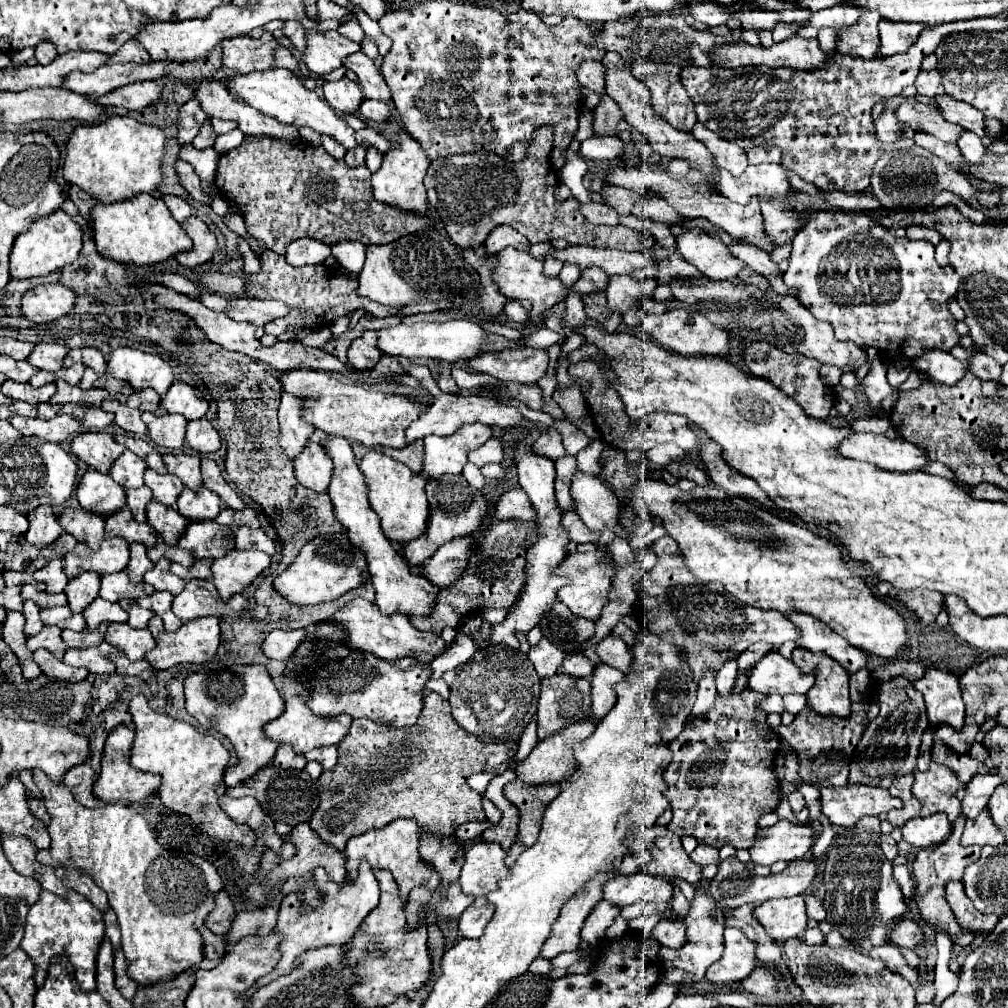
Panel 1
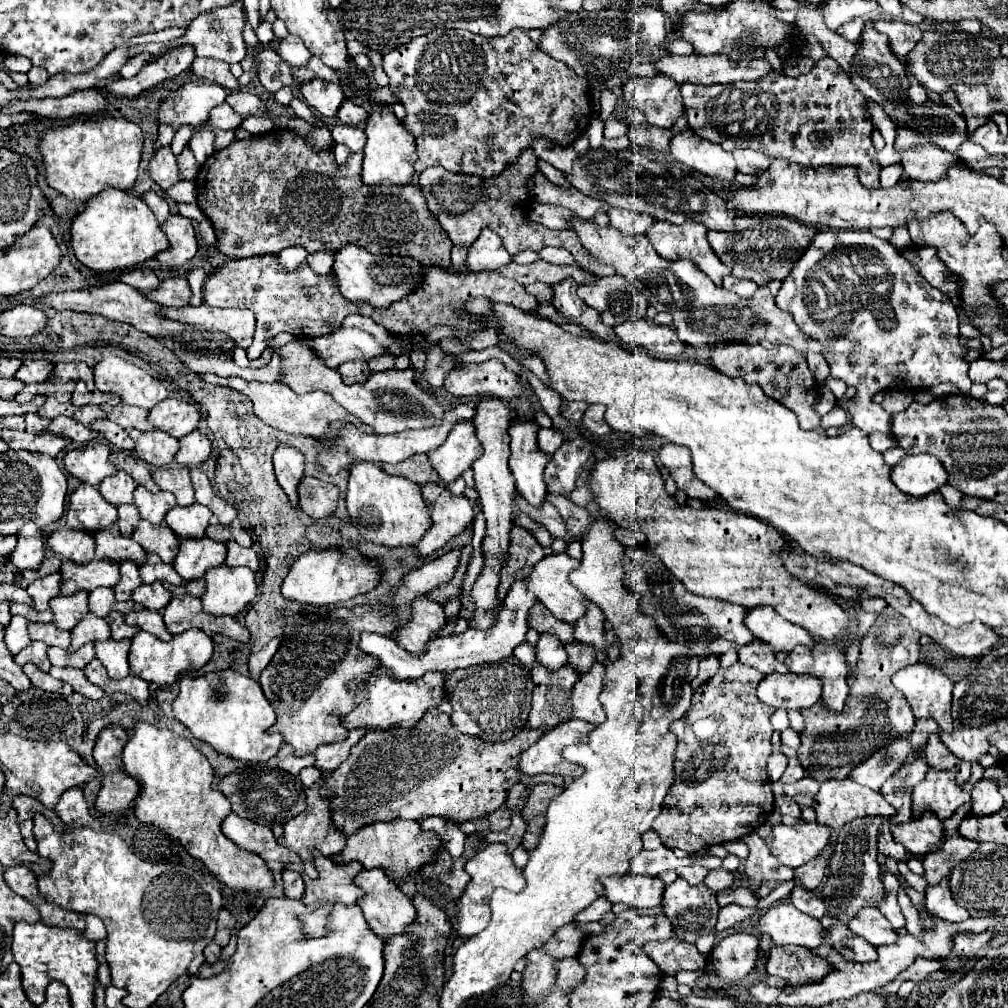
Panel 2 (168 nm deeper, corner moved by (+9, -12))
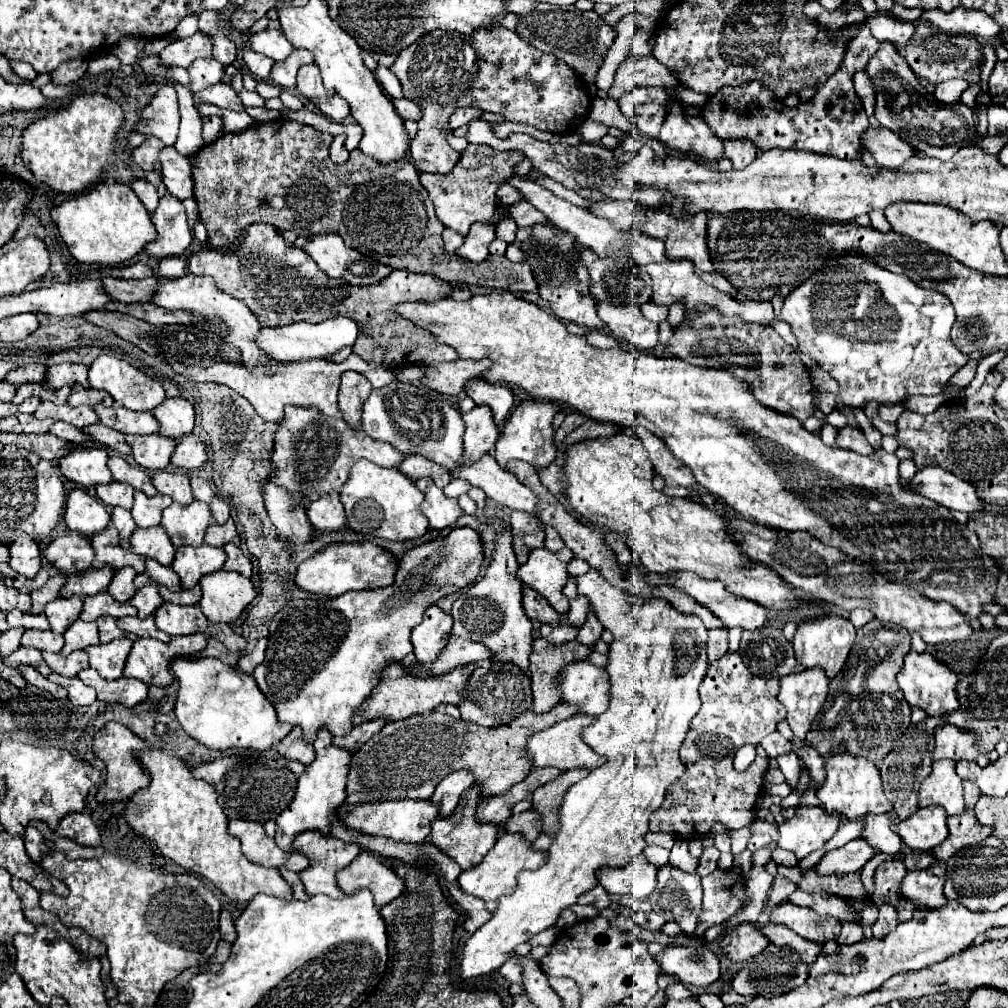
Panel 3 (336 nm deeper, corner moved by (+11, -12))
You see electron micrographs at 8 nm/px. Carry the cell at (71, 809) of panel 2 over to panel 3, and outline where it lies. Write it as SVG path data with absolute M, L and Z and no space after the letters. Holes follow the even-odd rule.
M68 814L60 820L56 834L60 838L70 838L82 846L100 846L100 832L90 816Z

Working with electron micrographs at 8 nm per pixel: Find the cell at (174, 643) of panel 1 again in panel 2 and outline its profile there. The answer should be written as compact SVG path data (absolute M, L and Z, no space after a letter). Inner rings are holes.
M186 630L184 634L176 634L170 642L162 642L156 636L148 634L148 632L138 632L132 638L132 648L130 648L130 672L138 678L144 678L146 682L154 682L154 684L172 684L180 674L190 674L200 670L208 660L212 658L212 638L202 632L202 630Z

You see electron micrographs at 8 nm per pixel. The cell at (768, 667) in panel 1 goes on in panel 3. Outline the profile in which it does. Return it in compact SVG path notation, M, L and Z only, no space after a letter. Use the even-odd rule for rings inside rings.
M822 668L802 670L780 680L778 700L788 710L788 724L796 738L806 738L810 724L826 704L828 686L830 678L822 672Z

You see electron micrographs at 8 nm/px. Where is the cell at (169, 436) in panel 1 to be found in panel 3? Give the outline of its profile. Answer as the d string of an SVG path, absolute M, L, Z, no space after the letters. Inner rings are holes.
M160 434L126 436L126 444L132 448L132 458L136 464L152 472L164 470L170 464L170 456L176 448L172 438L164 438Z

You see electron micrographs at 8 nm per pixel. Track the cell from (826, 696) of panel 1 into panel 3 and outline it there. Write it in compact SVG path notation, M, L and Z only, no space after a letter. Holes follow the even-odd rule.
M826 614L826 616L802 622L796 630L792 644L794 644L794 652L796 652L796 658L800 664L804 664L806 668L820 666L826 670L826 674L830 678L834 678L842 670L842 666L852 650L854 640L856 640L856 628L852 626L850 620L836 616L836 614Z

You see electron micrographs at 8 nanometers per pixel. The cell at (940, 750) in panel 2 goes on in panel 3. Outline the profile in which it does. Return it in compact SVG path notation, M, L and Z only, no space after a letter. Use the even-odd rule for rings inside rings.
M944 724L936 730L936 750L934 760L940 758L952 758L952 760L972 760L980 766L986 766L990 762L986 752L980 752L976 746L976 732L964 730L952 724Z

